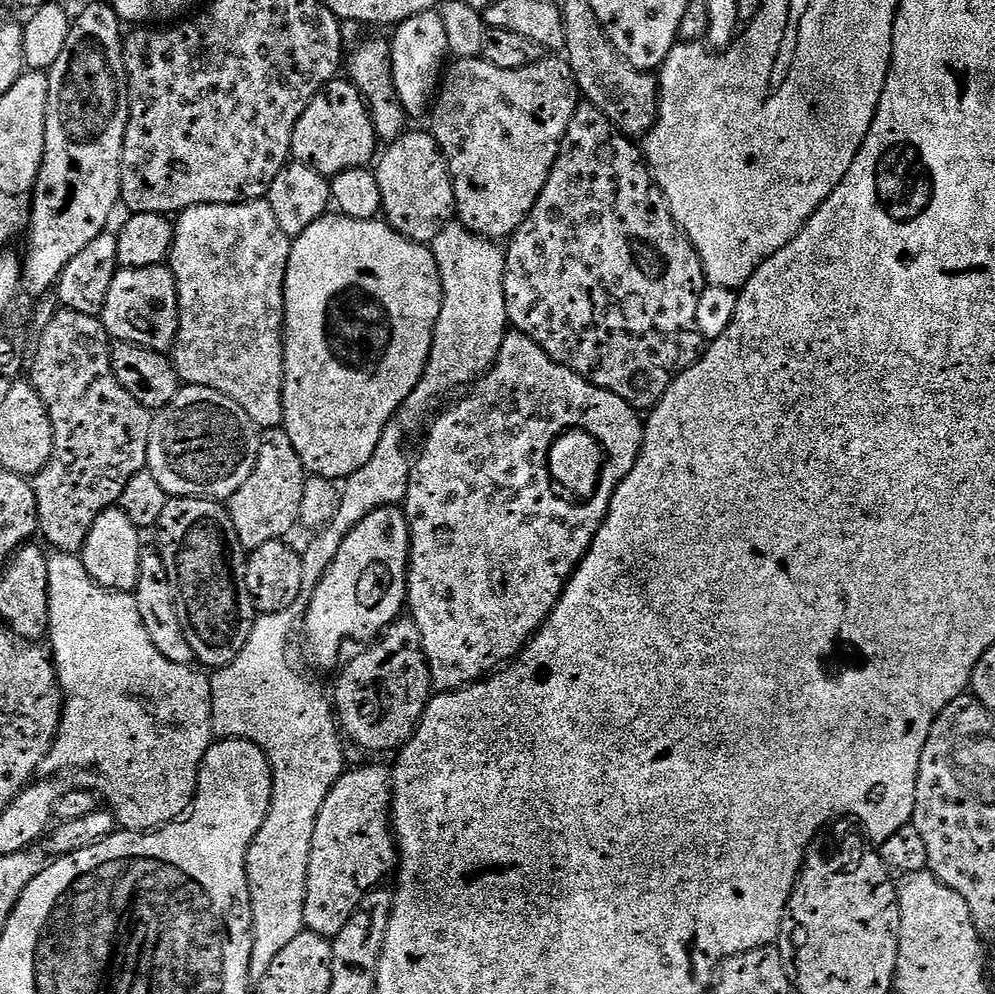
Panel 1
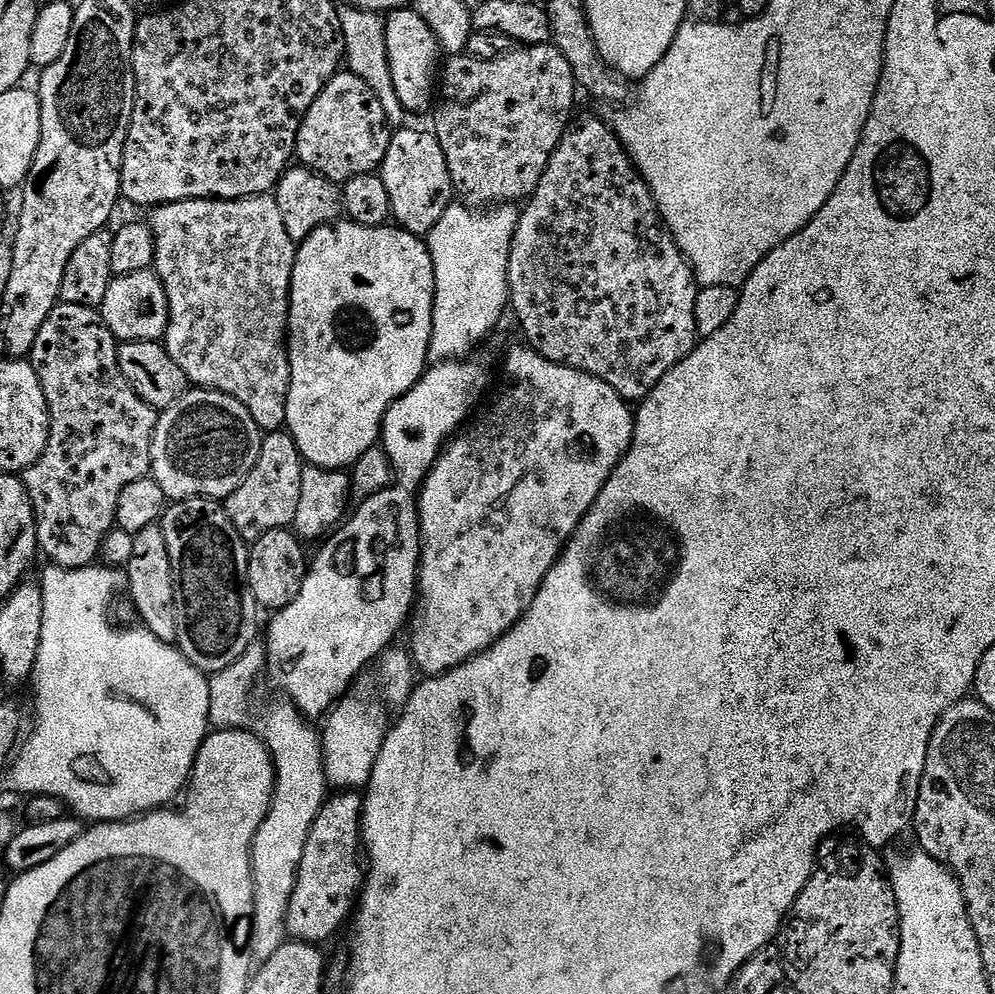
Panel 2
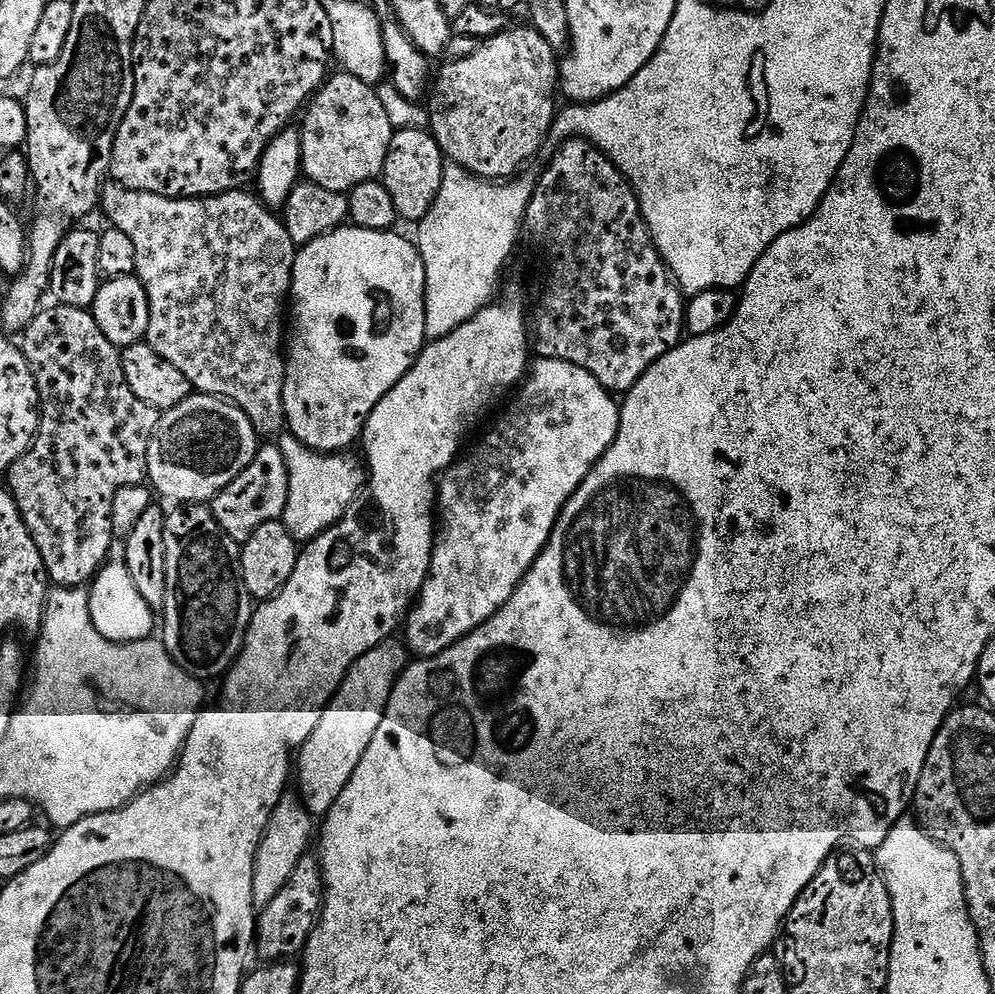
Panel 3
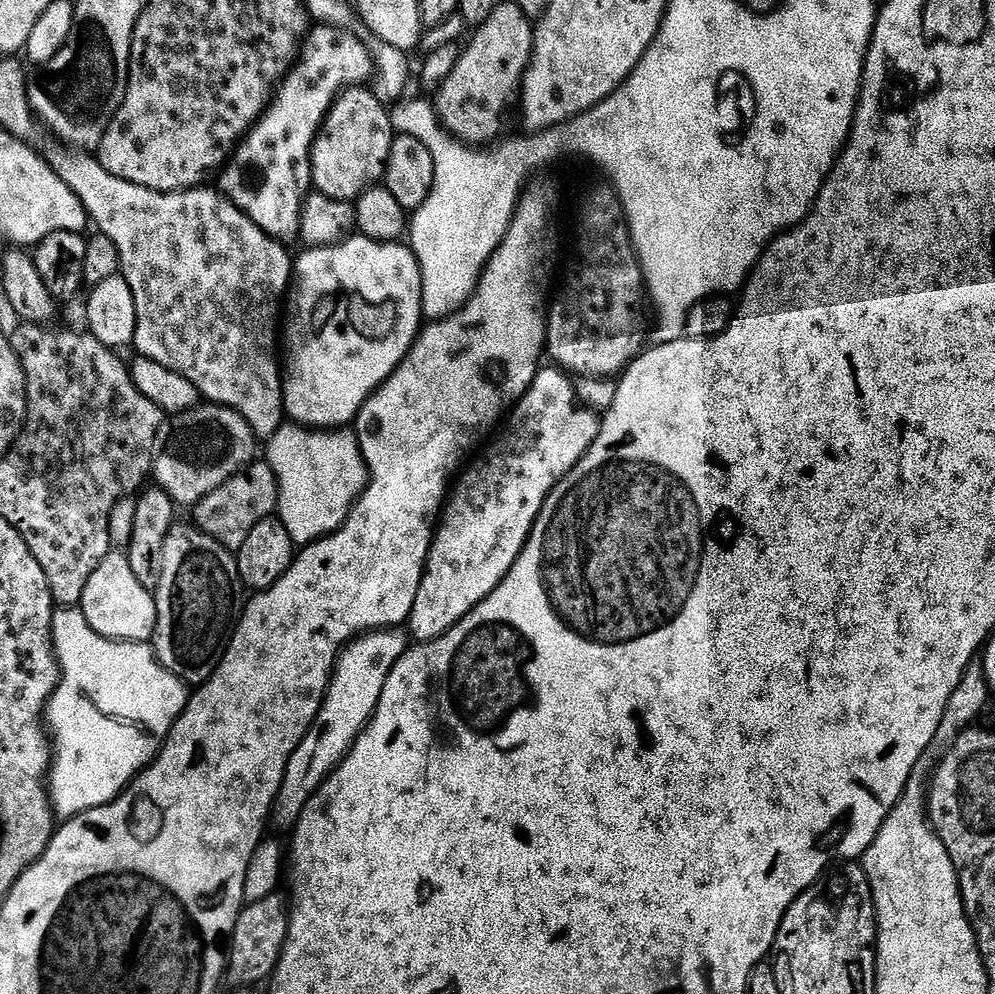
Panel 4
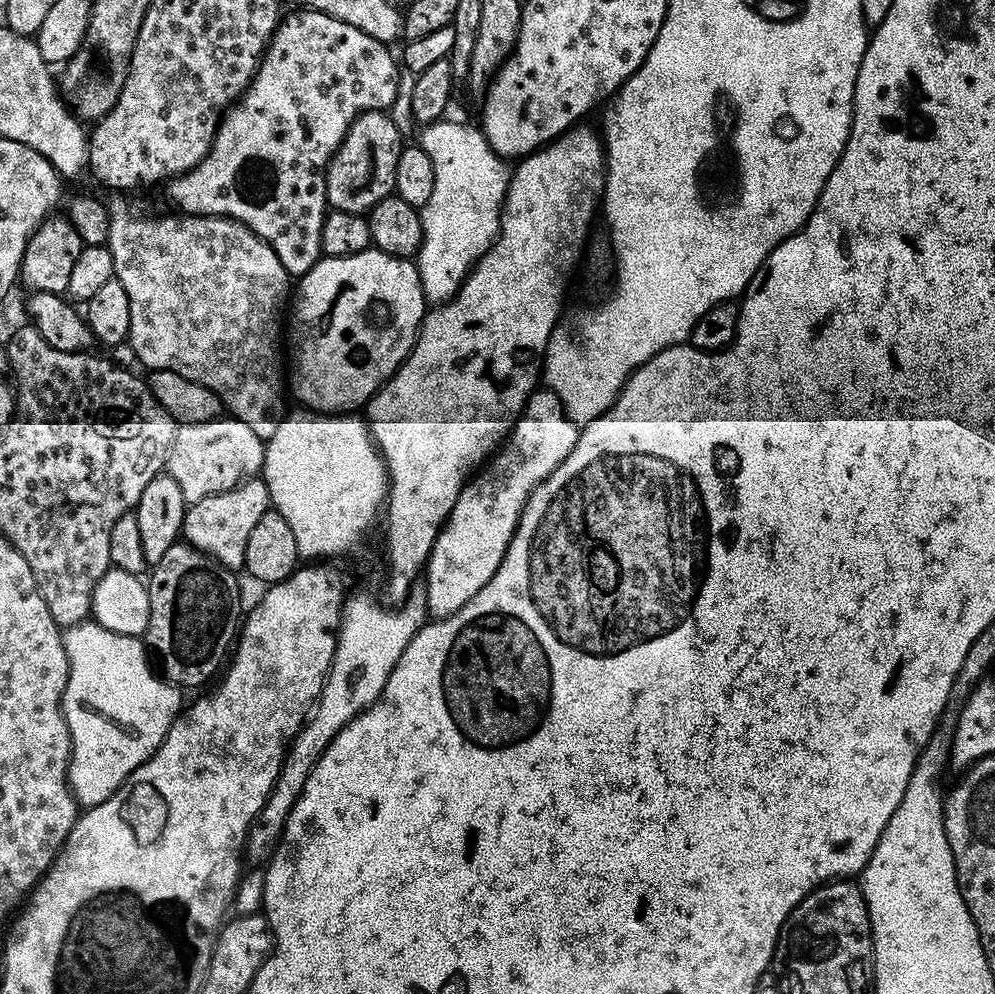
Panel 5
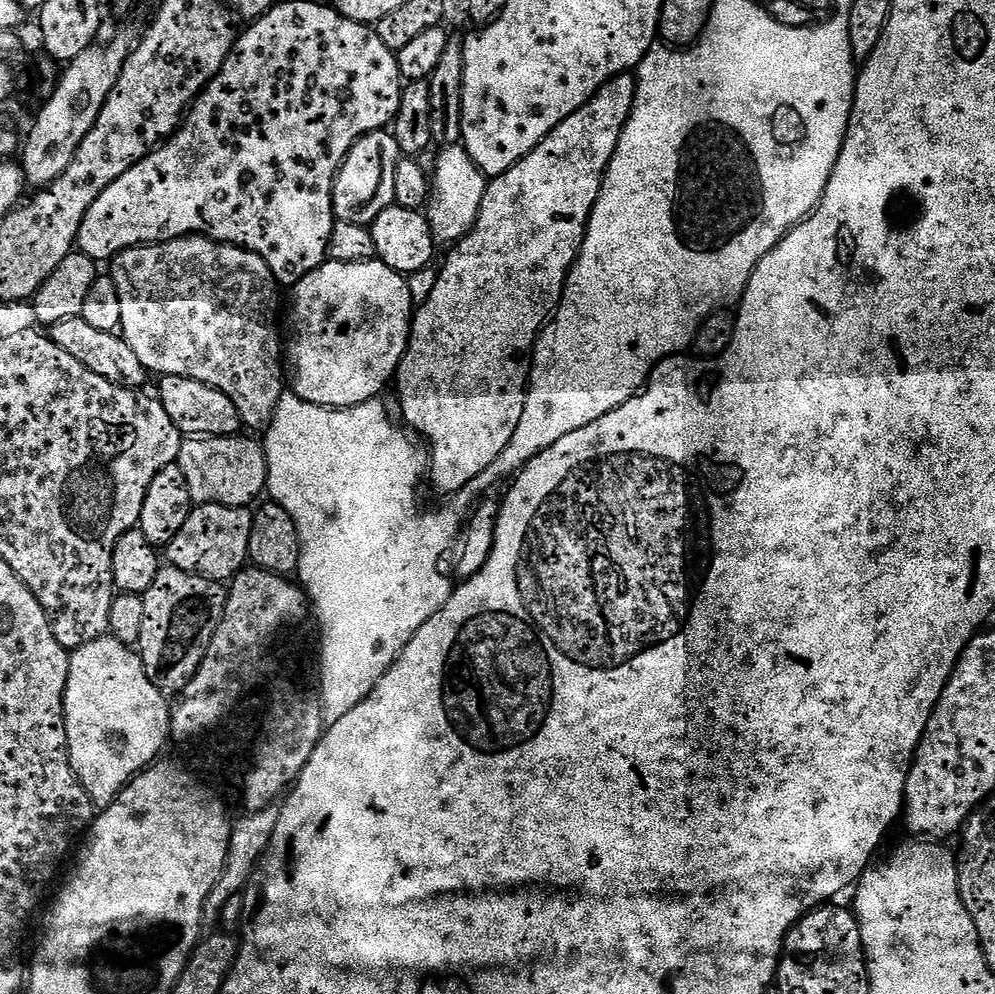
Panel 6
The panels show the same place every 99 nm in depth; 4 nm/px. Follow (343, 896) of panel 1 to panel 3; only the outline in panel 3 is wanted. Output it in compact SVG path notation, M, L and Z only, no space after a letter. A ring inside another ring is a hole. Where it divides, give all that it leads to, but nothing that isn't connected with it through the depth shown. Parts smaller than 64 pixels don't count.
M305 854L294 866L294 874L274 894L269 904L259 909L256 922L255 951L260 952L261 961L284 962L292 955L303 953L308 945L310 934L315 930L320 918L320 910L324 906L324 876L320 873L320 862L315 855Z

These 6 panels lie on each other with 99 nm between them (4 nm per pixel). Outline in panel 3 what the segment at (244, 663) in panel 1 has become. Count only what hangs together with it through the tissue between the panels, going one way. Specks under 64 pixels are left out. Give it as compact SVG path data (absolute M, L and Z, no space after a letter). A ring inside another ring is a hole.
M285 791L284 796L278 802L270 822L266 826L263 838L256 851L256 861L254 862L254 902L258 906L269 904L286 886L290 874L294 874L294 866L309 851L308 843L314 840L314 817L308 813L308 808L295 791Z

